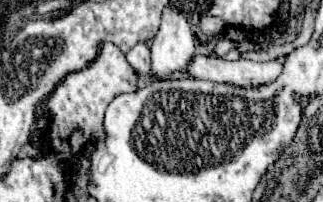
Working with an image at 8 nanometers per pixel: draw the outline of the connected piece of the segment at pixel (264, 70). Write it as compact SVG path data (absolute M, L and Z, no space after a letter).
M197 56L187 66L189 76L211 80L217 84L235 84L235 86L261 86L271 84L283 72L283 64L273 62L249 62L235 60L227 62L217 56Z

